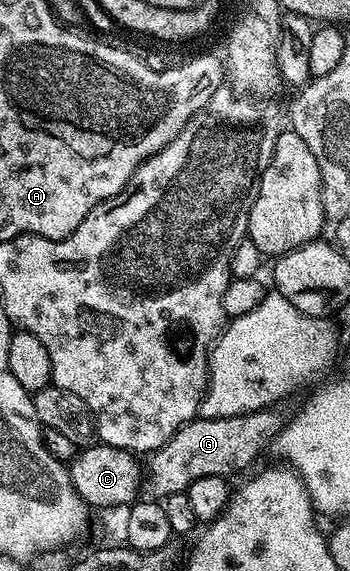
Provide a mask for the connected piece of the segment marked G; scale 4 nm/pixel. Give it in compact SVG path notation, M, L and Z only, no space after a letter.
M279 409L255 410L242 416L225 418L201 418L199 416L186 423L162 448L147 455L142 470L142 494L148 500L163 500L183 494L194 480L202 476L228 478L239 470L244 470L272 441L282 434Z

